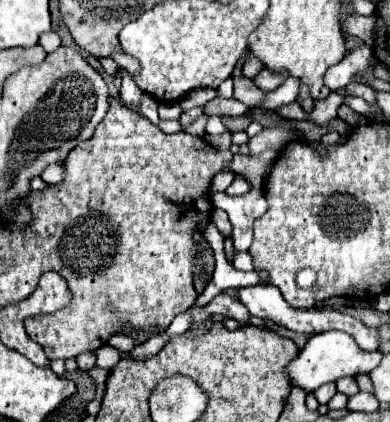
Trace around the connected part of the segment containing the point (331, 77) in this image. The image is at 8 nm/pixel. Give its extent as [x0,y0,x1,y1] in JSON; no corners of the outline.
[324,45,372,91]

